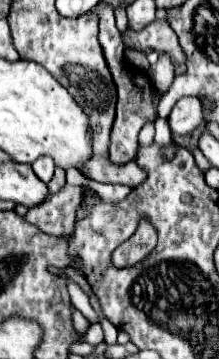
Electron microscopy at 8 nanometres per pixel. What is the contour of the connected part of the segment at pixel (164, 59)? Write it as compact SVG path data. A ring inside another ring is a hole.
M162 53L158 63L150 67L148 71L150 75L150 81L154 83L154 87L160 91L160 93L166 93L174 81L174 63L170 59L168 53Z

